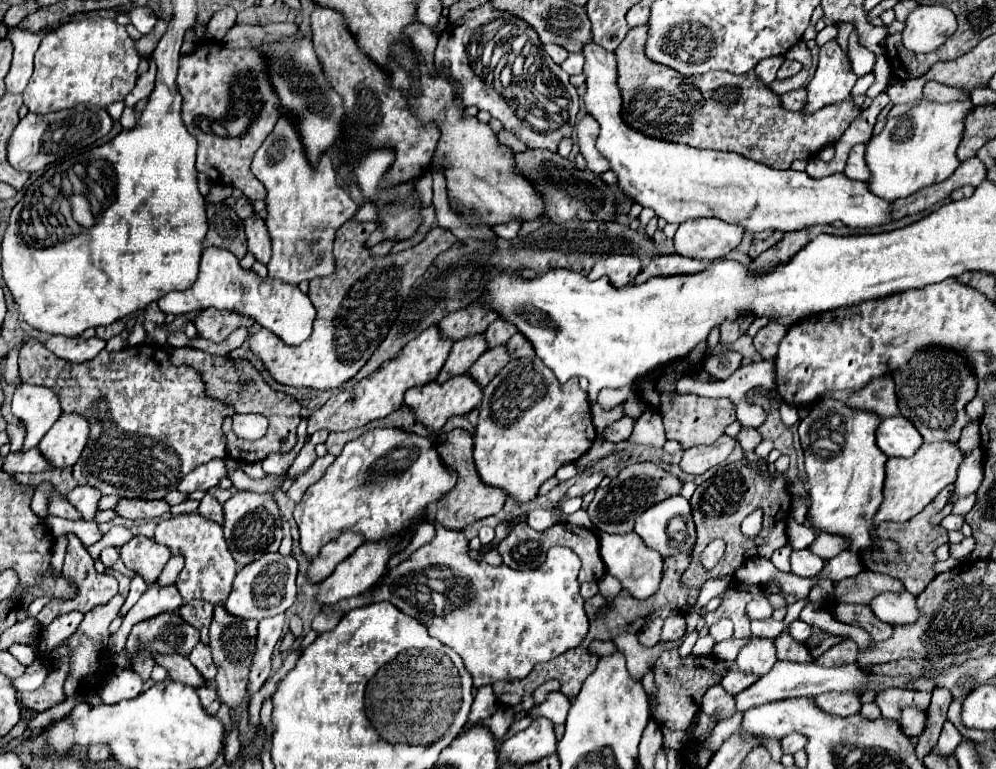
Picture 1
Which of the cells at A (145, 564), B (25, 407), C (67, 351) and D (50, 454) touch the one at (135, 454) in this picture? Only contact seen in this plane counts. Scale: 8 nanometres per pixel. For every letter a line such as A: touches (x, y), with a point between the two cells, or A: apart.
A: apart
B: touches (46, 388)
C: touches (66, 359)
D: touches (88, 433)

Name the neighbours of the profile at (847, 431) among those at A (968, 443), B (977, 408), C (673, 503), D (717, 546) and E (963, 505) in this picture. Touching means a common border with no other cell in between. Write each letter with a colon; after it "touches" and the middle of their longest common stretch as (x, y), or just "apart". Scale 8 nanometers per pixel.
A: apart
B: apart
C: apart
D: apart
E: apart

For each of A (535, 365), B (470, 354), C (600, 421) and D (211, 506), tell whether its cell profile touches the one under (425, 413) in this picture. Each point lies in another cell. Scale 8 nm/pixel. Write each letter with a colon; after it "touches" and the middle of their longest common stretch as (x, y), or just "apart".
A: touches (481, 398)
B: touches (450, 379)
C: apart
D: apart

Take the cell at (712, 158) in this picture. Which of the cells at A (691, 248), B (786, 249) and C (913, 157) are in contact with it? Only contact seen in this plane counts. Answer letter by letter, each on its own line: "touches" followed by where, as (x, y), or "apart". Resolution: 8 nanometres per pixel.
A: touches (715, 217)
B: touches (797, 230)
C: touches (876, 195)

